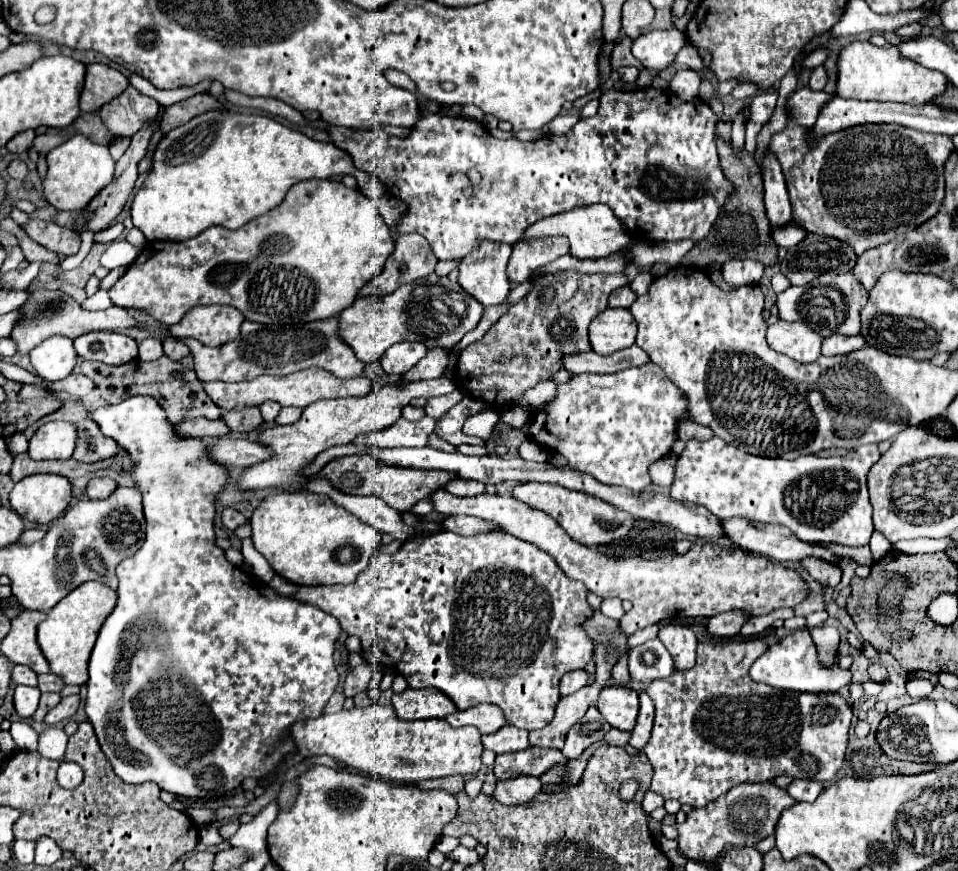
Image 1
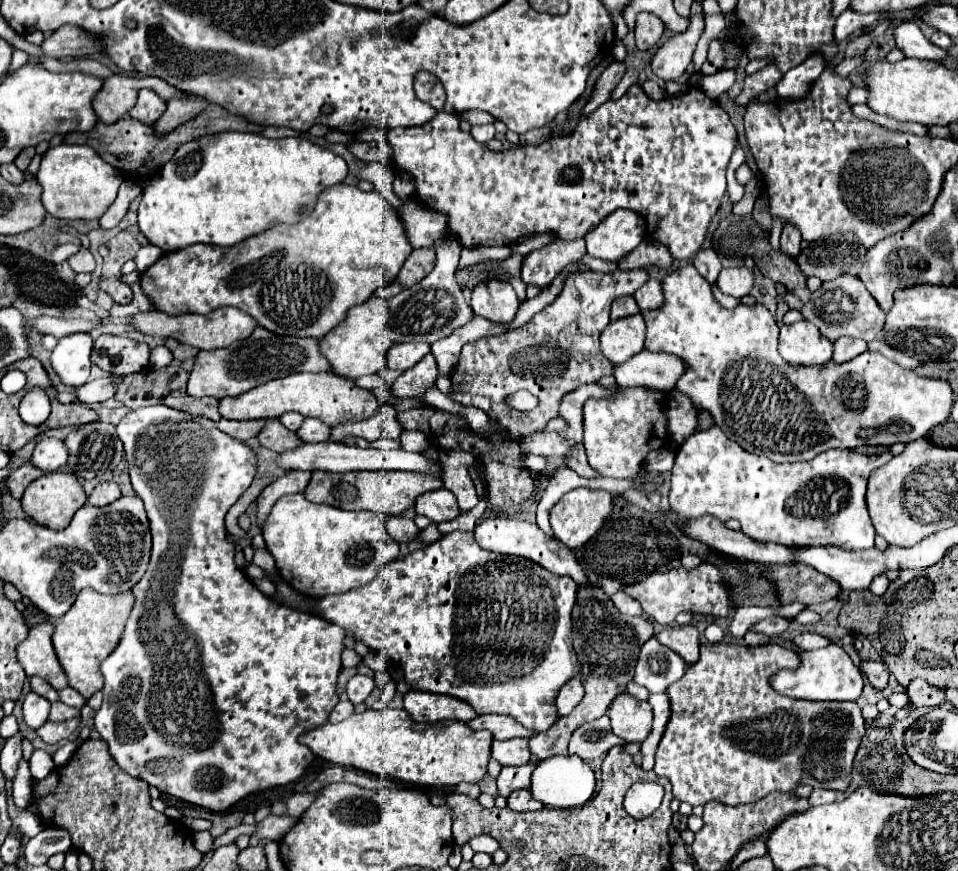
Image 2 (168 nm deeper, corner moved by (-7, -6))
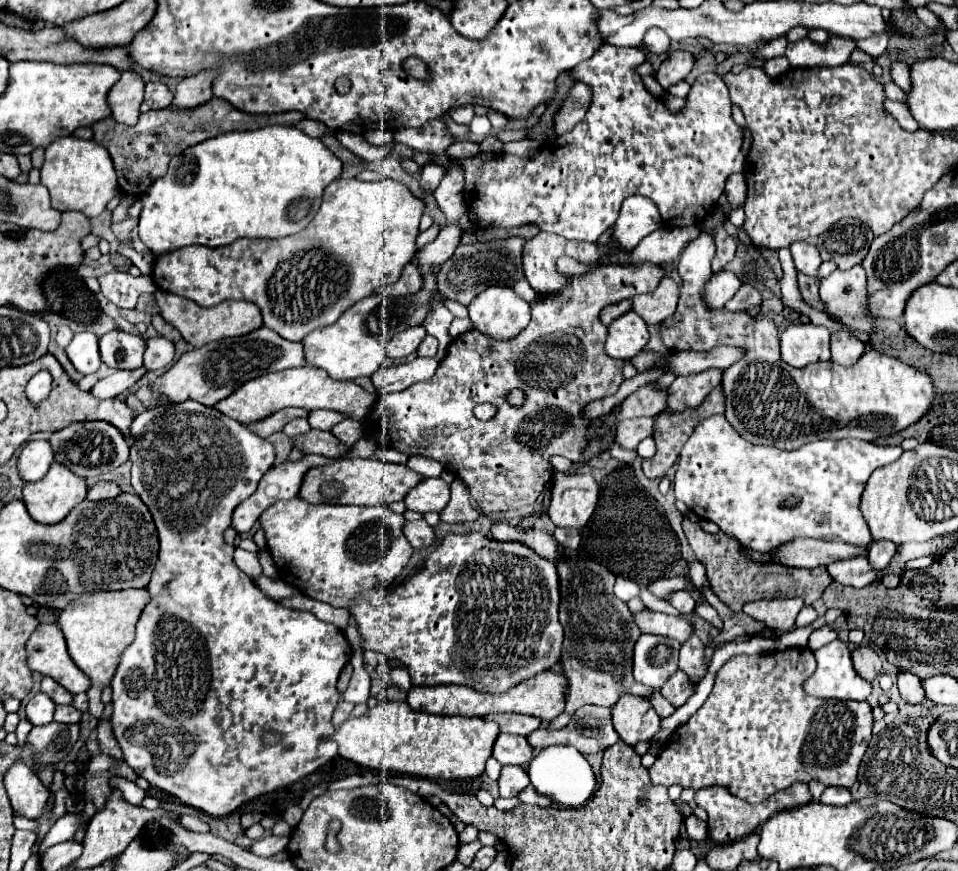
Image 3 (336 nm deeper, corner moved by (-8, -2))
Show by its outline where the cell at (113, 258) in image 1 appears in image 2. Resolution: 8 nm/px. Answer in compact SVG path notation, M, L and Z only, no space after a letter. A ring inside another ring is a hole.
M145 245L141 247L141 251L135 255L135 263L137 263L137 271L143 273L147 267L151 267L159 257L161 257L161 249L155 249L153 245Z

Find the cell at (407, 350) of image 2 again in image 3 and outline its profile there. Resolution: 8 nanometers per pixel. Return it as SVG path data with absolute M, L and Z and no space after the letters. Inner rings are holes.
M412 327L408 331L402 331L400 335L394 335L388 343L386 343L386 353L388 357L392 359L402 359L402 357L408 357L412 355L418 345L424 341L426 337L426 329L424 327Z

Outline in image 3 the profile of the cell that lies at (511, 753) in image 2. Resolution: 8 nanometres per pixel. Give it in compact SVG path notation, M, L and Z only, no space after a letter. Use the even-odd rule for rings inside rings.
M500 733L494 743L494 759L502 765L526 765L532 759L532 747L522 735Z

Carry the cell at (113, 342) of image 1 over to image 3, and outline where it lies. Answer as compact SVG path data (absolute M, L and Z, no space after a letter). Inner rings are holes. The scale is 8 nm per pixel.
M122 329L110 331L100 337L100 357L114 369L138 369L142 367L142 355L146 341L140 335L126 333Z

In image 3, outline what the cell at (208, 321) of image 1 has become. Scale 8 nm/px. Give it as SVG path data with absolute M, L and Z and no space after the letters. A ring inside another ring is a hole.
M156 291L154 297L160 307L160 315L166 319L166 323L176 327L182 333L182 337L194 347L202 347L210 341L220 341L226 337L240 337L262 325L260 309L248 301L222 301L220 305L206 309L206 307L196 305L190 299L184 299L166 291Z

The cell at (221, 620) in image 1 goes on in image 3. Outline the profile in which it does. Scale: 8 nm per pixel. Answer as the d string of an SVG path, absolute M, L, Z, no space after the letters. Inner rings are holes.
M184 401L184 403L160 405L160 407L148 409L148 411L140 413L138 417L134 417L130 435L126 437L126 441L130 445L132 487L154 517L158 539L160 539L160 551L158 551L158 561L156 561L152 579L146 587L146 591L150 593L150 601L146 603L146 607L136 623L136 639L124 649L118 669L116 669L116 675L112 679L112 707L114 707L114 713L110 717L112 731L122 749L124 761L140 777L150 781L150 785L178 797L182 803L196 807L212 817L224 817L224 815L236 811L242 803L246 803L262 793L270 793L270 791L276 791L290 783L296 783L298 779L310 775L312 771L316 771L318 767L322 767L324 763L328 763L330 759L336 757L336 751L338 751L336 743L322 741L322 739L332 735L332 731L334 731L330 719L332 719L334 707L340 701L336 681L338 681L342 667L350 661L352 649L350 649L350 643L346 641L344 633L338 631L334 625L316 619L308 611L296 611L296 609L282 607L278 601L266 597L256 587L256 583L236 567L236 563L232 559L234 547L226 545L226 541L222 537L226 527L230 527L232 511L236 509L236 505L242 503L246 497L250 497L256 491L262 475L274 463L274 447L266 439L250 433L242 423L232 421L230 417L216 411L214 407L206 407L196 401ZM264 731L280 733L282 741L278 745L266 747L262 743Z

